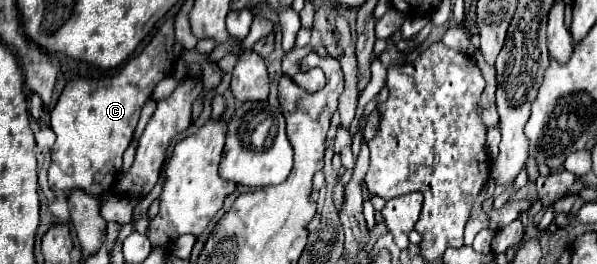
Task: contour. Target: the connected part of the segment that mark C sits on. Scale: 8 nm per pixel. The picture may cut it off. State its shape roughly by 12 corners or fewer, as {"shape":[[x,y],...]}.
{"shape":[[168,19],[114,77],[66,83],[50,189],[102,197],[172,69]]}

